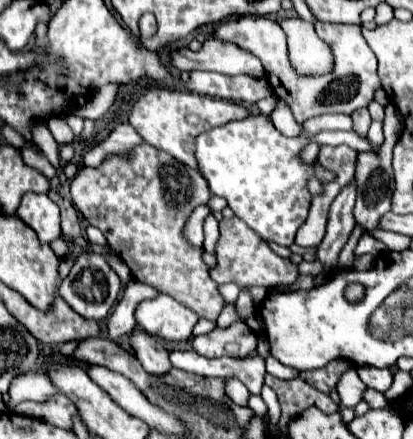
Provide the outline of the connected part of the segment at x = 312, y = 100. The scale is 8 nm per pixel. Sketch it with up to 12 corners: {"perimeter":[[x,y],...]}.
{"perimeter":[[242,16],[212,38],[256,56],[298,124],[366,108],[380,90],[360,26],[316,22],[334,68],[298,76],[286,34]]}

